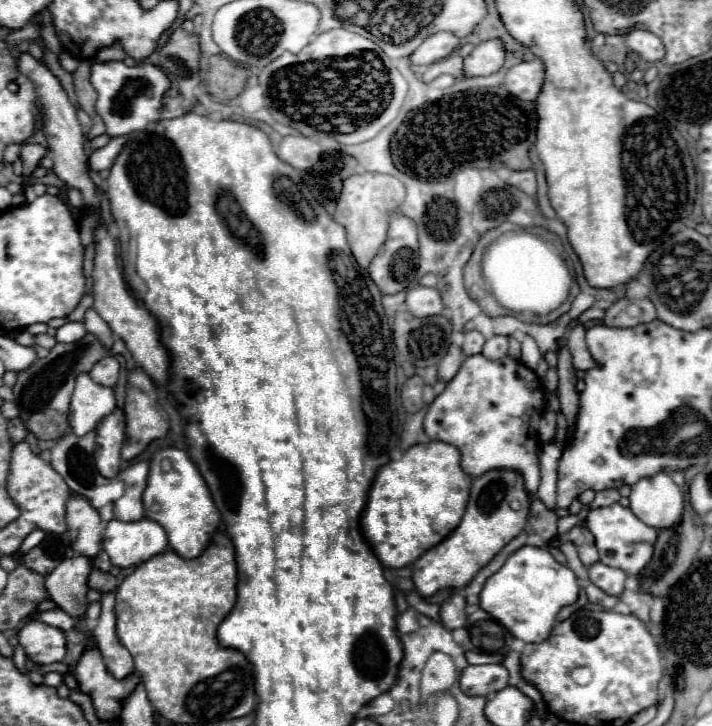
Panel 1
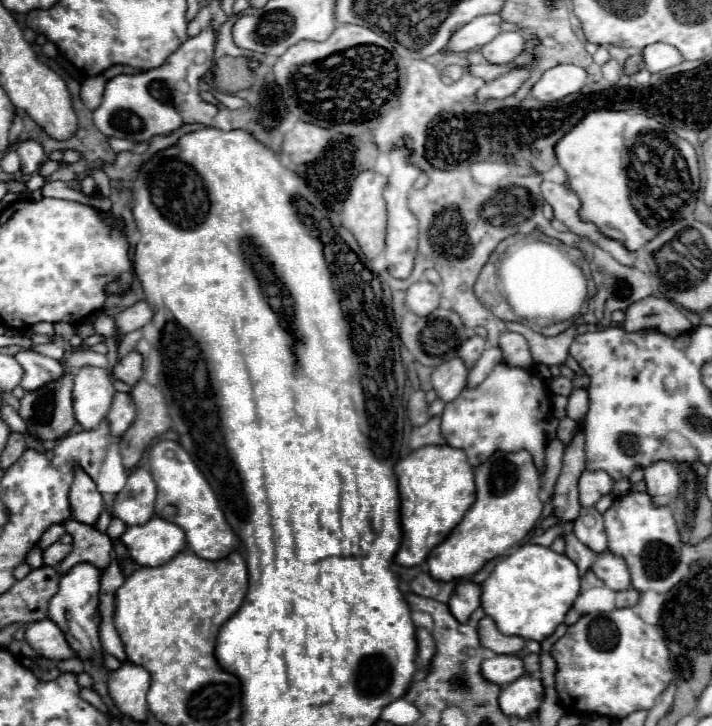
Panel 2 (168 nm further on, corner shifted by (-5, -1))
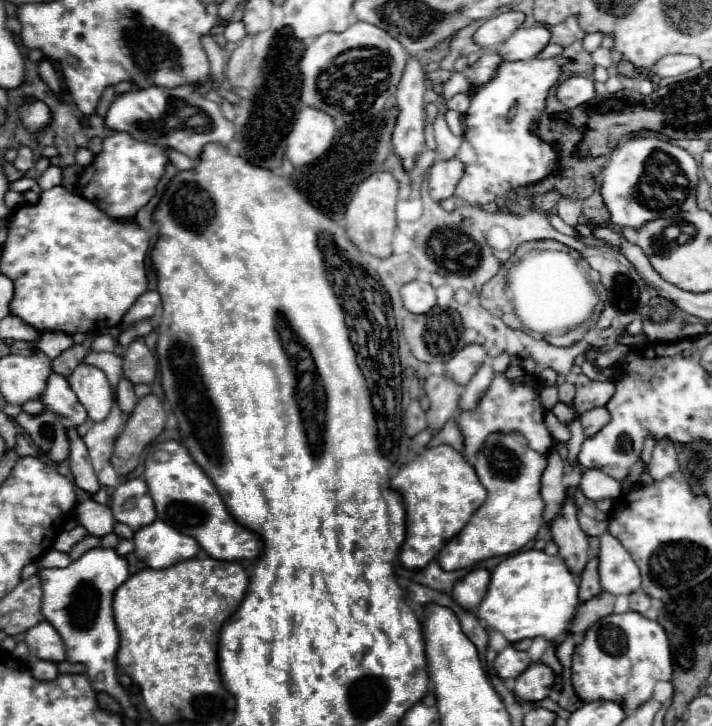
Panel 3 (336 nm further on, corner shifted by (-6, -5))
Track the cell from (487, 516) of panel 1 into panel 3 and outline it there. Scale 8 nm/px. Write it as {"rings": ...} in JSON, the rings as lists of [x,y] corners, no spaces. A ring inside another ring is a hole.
{"rings":[[[520,432],[490,434],[470,462],[488,490],[488,498],[474,512],[470,522],[440,550],[438,562],[444,570],[472,568],[478,560],[514,554],[528,544],[542,526],[544,500],[540,498],[540,478],[548,460],[534,452]]]}

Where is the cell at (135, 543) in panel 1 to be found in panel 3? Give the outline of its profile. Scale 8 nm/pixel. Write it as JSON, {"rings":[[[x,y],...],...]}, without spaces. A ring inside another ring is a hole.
{"rings":[[[162,520],[140,528],[134,534],[136,556],[150,568],[168,568],[176,562],[194,558],[200,554],[200,546],[192,536],[178,532]]]}

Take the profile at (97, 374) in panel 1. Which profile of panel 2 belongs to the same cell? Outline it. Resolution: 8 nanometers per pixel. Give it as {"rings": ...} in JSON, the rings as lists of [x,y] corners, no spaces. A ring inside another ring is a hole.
{"rings":[[[135,350],[129,352],[125,358],[121,358],[115,364],[115,368],[111,370],[111,378],[133,386],[141,378],[141,362],[143,362],[143,358],[139,352],[135,352]]]}

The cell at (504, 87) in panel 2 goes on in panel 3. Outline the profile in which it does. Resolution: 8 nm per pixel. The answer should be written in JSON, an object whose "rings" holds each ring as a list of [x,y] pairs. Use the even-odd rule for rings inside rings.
{"rings":[[[554,56],[548,60],[530,58],[522,62],[502,62],[496,76],[470,96],[470,108],[464,114],[464,134],[476,152],[476,160],[466,166],[454,196],[466,204],[486,204],[492,200],[510,200],[516,188],[542,182],[556,170],[558,150],[554,142],[540,140],[532,134],[538,116],[546,108],[546,96],[562,74],[568,58]]]}

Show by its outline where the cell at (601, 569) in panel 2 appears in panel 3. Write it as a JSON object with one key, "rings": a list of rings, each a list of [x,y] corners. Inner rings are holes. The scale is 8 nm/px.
{"rings":[[[608,530],[600,536],[600,582],[610,594],[632,594],[640,588],[640,570]]]}

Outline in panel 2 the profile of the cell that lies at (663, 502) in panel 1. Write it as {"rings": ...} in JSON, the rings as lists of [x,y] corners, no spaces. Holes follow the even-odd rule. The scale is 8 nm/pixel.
{"rings":[[[657,462],[645,468],[645,484],[653,506],[669,506],[679,490],[679,474],[671,462]]]}

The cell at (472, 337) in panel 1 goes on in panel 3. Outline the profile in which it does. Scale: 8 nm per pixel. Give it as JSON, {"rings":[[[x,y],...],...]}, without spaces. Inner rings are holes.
{"rings":[[[480,344],[464,346],[450,362],[446,362],[444,370],[458,386],[466,386],[468,380],[476,374],[476,370],[486,362],[486,352]]]}

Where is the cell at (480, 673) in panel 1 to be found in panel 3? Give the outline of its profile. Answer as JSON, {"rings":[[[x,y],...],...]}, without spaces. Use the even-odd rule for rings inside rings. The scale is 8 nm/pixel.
{"rings":[[[512,644],[508,648],[504,648],[502,652],[498,652],[498,656],[494,658],[494,670],[498,672],[498,676],[502,680],[506,678],[518,678],[526,666],[530,666],[530,656],[528,652],[516,650]]]}

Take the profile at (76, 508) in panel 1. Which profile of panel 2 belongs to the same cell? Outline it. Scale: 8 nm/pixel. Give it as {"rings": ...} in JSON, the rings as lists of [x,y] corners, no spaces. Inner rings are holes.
{"rings":[[[75,470],[75,480],[69,490],[69,504],[73,518],[87,526],[93,526],[103,512],[103,498],[97,492],[95,482],[87,474],[81,474],[81,470]]]}

